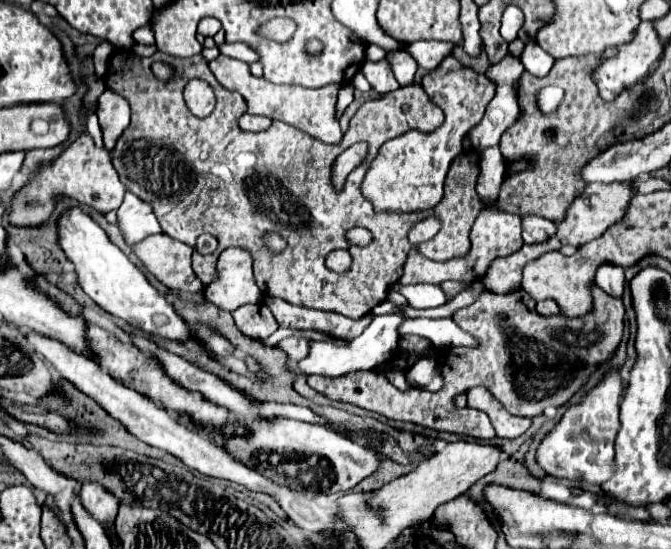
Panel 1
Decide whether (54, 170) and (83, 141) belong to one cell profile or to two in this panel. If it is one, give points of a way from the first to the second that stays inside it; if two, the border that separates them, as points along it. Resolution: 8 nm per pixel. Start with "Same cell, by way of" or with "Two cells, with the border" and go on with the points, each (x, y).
Same cell, by way of (73, 154)

